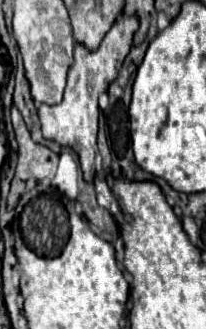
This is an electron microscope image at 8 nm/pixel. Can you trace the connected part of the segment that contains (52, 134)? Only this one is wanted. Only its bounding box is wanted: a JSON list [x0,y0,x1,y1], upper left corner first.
[38,17,138,181]

